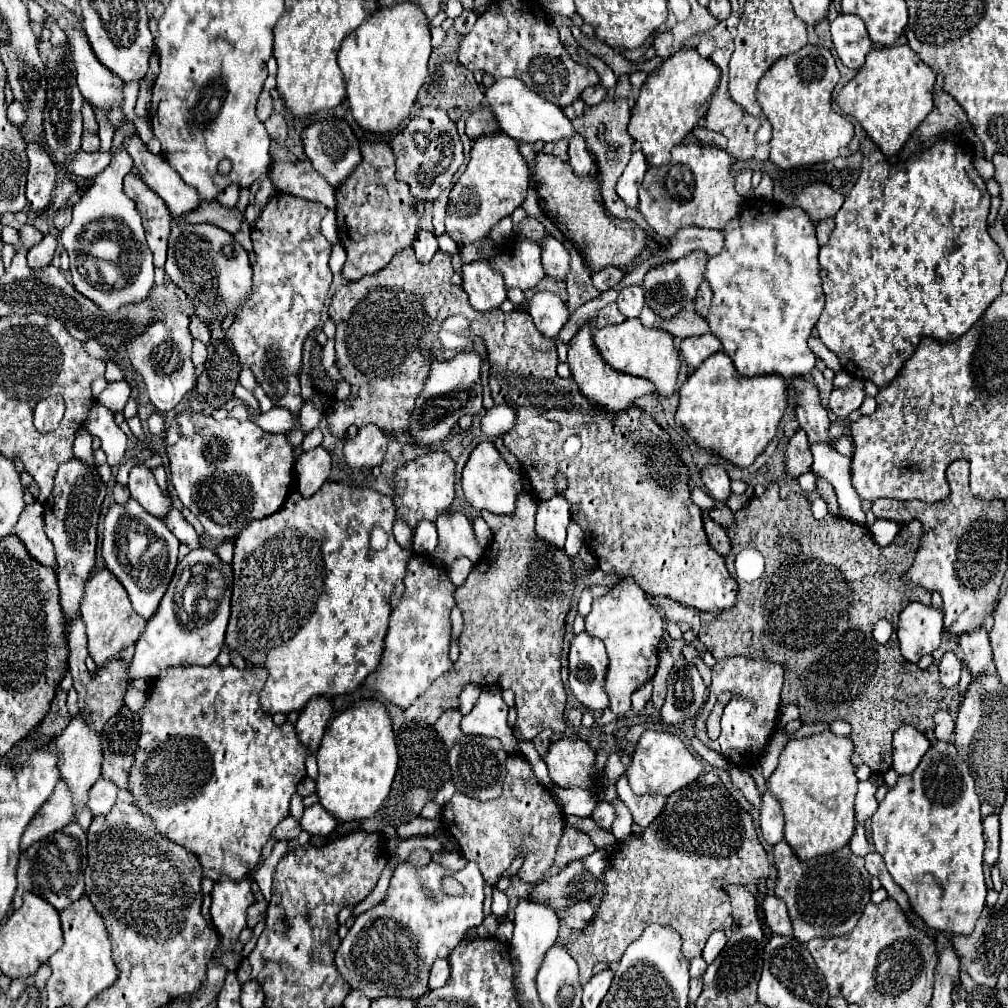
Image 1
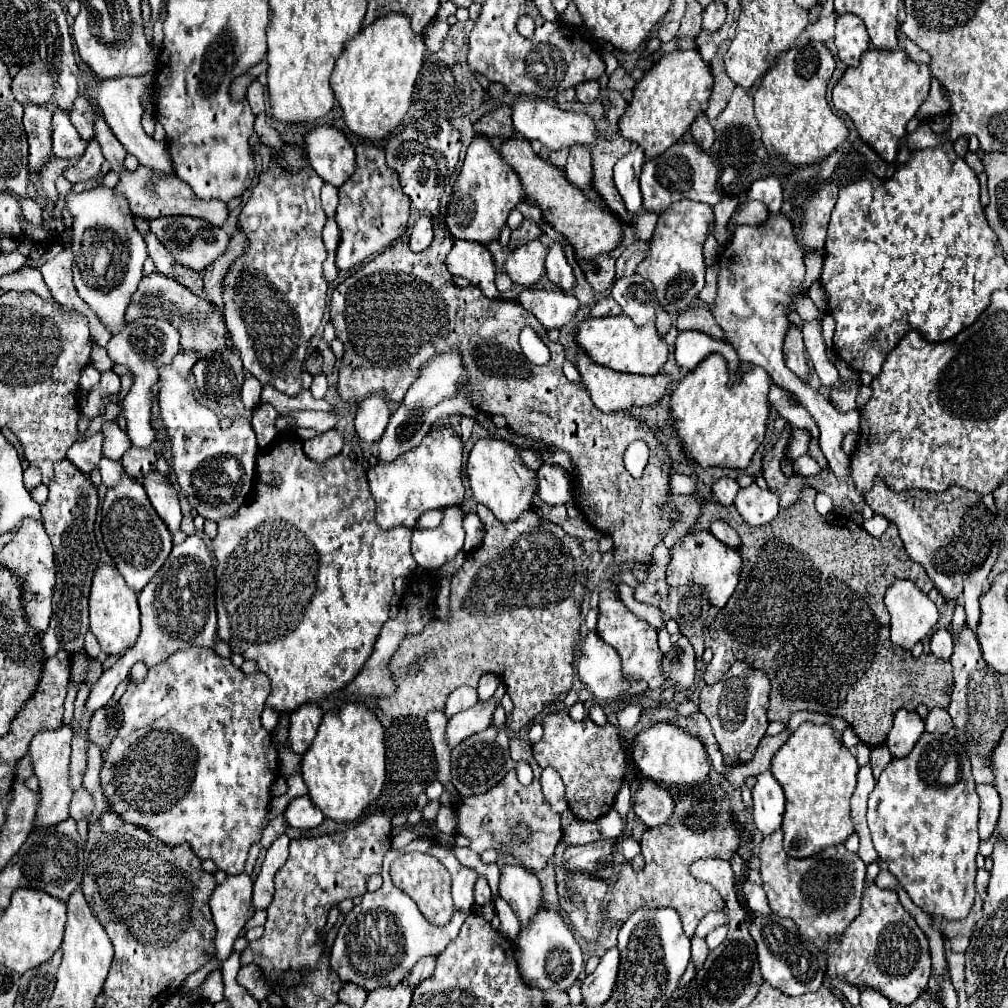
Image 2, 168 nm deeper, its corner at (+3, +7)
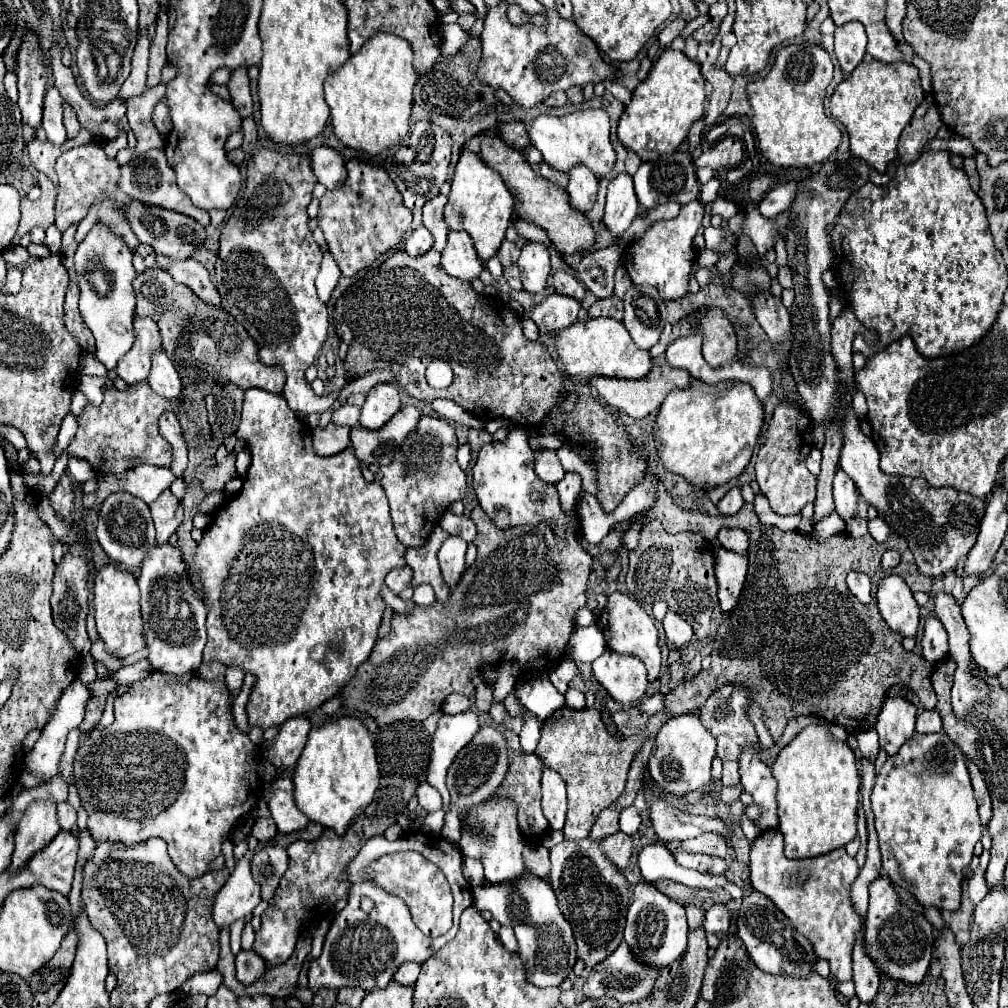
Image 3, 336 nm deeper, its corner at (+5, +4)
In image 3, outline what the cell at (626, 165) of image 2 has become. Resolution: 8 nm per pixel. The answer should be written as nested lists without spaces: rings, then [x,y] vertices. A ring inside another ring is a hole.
[[[623,172],[609,182],[603,222],[615,240],[621,240],[639,212],[639,202],[633,190],[633,178]]]

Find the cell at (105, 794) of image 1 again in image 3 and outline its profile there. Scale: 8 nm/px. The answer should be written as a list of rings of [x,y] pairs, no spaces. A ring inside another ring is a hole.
[[[63,802],[63,804],[57,804],[57,818],[59,818],[61,830],[71,830],[77,822],[77,812],[73,810],[71,804]]]

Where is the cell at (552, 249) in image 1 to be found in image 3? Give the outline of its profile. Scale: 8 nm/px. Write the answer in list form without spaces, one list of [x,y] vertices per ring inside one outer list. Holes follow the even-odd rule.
[[[555,272],[553,274],[553,280],[555,280],[555,290],[559,292],[559,294],[565,294],[565,296],[571,296],[571,298],[575,298],[575,300],[583,300],[585,298],[585,294],[587,294],[587,288],[585,288],[585,284],[583,282],[579,282],[575,276],[571,276],[571,274],[567,274],[567,272]]]

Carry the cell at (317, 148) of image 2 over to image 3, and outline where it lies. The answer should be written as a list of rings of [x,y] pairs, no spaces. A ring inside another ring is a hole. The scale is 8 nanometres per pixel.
[[[317,146],[311,154],[311,166],[313,166],[317,180],[327,190],[335,190],[337,186],[341,186],[345,182],[345,176],[347,176],[345,162],[343,162],[341,154],[335,152],[333,148]]]

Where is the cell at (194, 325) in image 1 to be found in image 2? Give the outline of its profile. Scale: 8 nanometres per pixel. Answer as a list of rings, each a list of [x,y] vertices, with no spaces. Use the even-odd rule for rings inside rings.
[[[161,273],[145,275],[139,283],[137,293],[131,297],[131,303],[125,313],[125,323],[131,323],[139,317],[159,317],[159,319],[171,321],[171,325],[177,327],[181,333],[181,349],[197,351],[199,359],[207,357],[209,353],[215,353],[227,345],[229,333],[223,323],[223,315],[209,301],[197,297],[187,287],[183,287],[175,279],[169,279]]]

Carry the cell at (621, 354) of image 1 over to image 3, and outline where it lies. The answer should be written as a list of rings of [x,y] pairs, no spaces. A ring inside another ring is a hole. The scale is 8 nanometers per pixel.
[[[591,318],[575,322],[569,328],[559,330],[555,340],[559,360],[565,366],[565,378],[571,380],[573,384],[589,382],[595,376],[643,378],[653,368],[651,356],[633,344],[629,332],[625,332],[623,322],[611,318]]]

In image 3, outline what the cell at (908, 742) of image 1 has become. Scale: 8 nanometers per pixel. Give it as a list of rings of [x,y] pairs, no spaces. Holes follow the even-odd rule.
[[[901,696],[885,698],[883,708],[877,716],[875,730],[879,732],[879,746],[889,756],[897,754],[897,750],[913,736],[915,718],[917,718],[915,704],[911,704]]]

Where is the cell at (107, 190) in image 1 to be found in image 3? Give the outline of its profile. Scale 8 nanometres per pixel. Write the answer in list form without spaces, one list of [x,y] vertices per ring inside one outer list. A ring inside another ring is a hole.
[[[99,224],[79,244],[75,252],[75,268],[79,274],[79,288],[81,288],[79,310],[83,322],[95,336],[97,358],[107,368],[113,368],[115,362],[133,346],[133,316],[135,316],[135,292],[131,286],[135,278],[133,252],[127,248],[123,238],[111,234],[103,224]],[[97,272],[103,272],[107,282],[91,282],[93,274]]]

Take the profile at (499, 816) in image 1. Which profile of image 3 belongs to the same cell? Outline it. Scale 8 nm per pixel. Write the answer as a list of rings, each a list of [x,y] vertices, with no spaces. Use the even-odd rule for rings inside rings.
[[[521,754],[511,760],[505,782],[499,788],[499,792],[515,800],[519,828],[531,844],[549,828],[541,812],[541,768],[537,754]]]

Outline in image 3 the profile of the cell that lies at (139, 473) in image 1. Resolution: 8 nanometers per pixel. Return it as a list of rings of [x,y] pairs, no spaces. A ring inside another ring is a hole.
[[[169,488],[163,490],[159,498],[151,504],[151,516],[157,530],[157,544],[161,546],[169,540],[171,534],[175,534],[175,530],[183,522],[181,500],[177,500]]]

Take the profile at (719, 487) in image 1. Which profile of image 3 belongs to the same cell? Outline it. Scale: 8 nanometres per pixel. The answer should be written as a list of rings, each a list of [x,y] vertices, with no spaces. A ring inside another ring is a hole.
[[[731,488],[719,502],[719,512],[723,516],[729,516],[729,514],[737,514],[741,510],[741,506],[745,504],[743,496],[741,496],[741,488]]]

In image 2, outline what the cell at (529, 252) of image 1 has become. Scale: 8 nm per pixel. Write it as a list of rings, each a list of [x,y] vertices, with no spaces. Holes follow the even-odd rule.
[[[529,241],[507,253],[505,273],[513,279],[513,283],[529,287],[537,283],[539,277],[545,273],[545,255],[547,245],[543,241]]]

